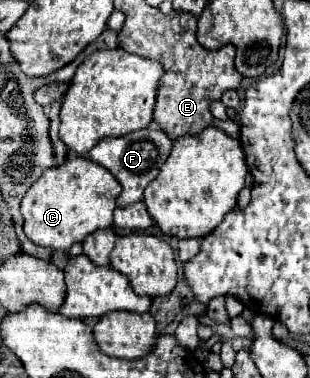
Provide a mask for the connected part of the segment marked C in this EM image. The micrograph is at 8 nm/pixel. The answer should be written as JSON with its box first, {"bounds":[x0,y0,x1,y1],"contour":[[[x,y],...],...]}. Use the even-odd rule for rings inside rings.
{"bounds":[21,156,121,250],"contour":[[[87,156],[67,158],[61,166],[53,166],[27,190],[21,200],[21,214],[25,218],[23,230],[29,240],[53,250],[69,250],[75,242],[99,228],[111,228],[115,202],[121,194],[121,184],[105,166]]]}

